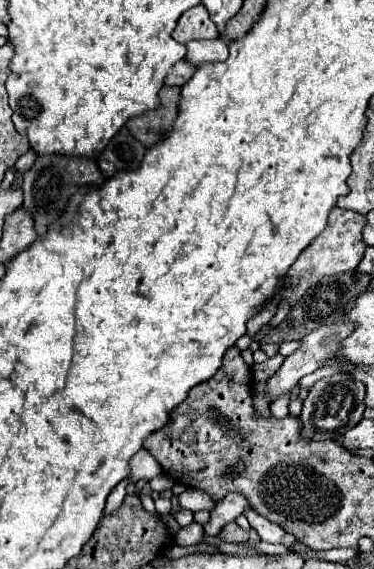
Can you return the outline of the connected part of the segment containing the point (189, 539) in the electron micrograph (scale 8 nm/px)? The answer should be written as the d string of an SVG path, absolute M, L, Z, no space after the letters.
M193 522L193 524L181 528L181 530L175 534L175 544L179 544L179 546L195 546L195 544L203 542L203 538L205 538L203 526L197 524L197 522Z

